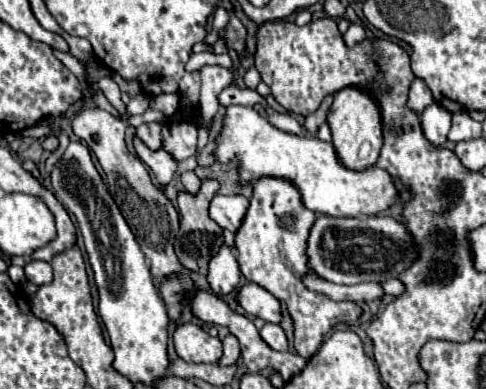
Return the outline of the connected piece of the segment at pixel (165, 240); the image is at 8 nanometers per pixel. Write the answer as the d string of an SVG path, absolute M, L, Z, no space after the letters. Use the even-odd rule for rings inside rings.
M89 108L89 110L83 110L81 114L77 114L77 118L73 120L73 132L97 156L97 160L105 172L105 184L107 184L109 192L113 194L113 200L117 202L125 222L133 230L141 252L149 258L151 274L159 282L159 292L167 306L169 318L173 322L177 322L177 318L183 312L183 304L181 304L183 292L187 288L191 288L191 284L193 284L189 278L189 272L177 262L177 256L173 252L173 238L179 230L179 214L177 214L175 206L171 204L171 200L165 196L165 192L157 184L153 184L145 164L135 154L131 154L125 146L125 130L128 126L138 127L141 124L155 121L164 124L167 117L160 111L148 108L144 114L131 116L125 122L121 118L111 116L109 112L105 112L101 108ZM167 274L177 274L177 278L167 280Z

